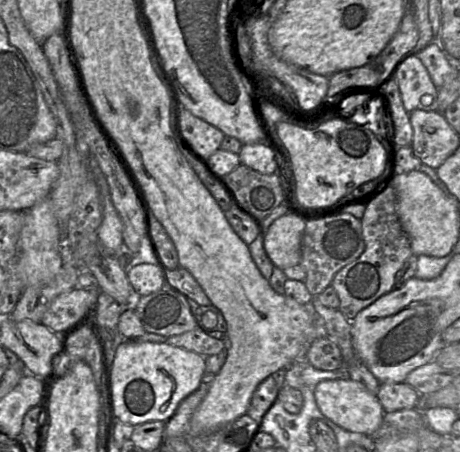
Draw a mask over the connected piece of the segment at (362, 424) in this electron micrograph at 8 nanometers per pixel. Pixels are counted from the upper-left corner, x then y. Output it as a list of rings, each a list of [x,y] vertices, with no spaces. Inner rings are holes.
[[[323,380],[315,386],[314,396],[321,413],[344,430],[371,436],[382,424],[385,412],[377,395],[352,380]]]

